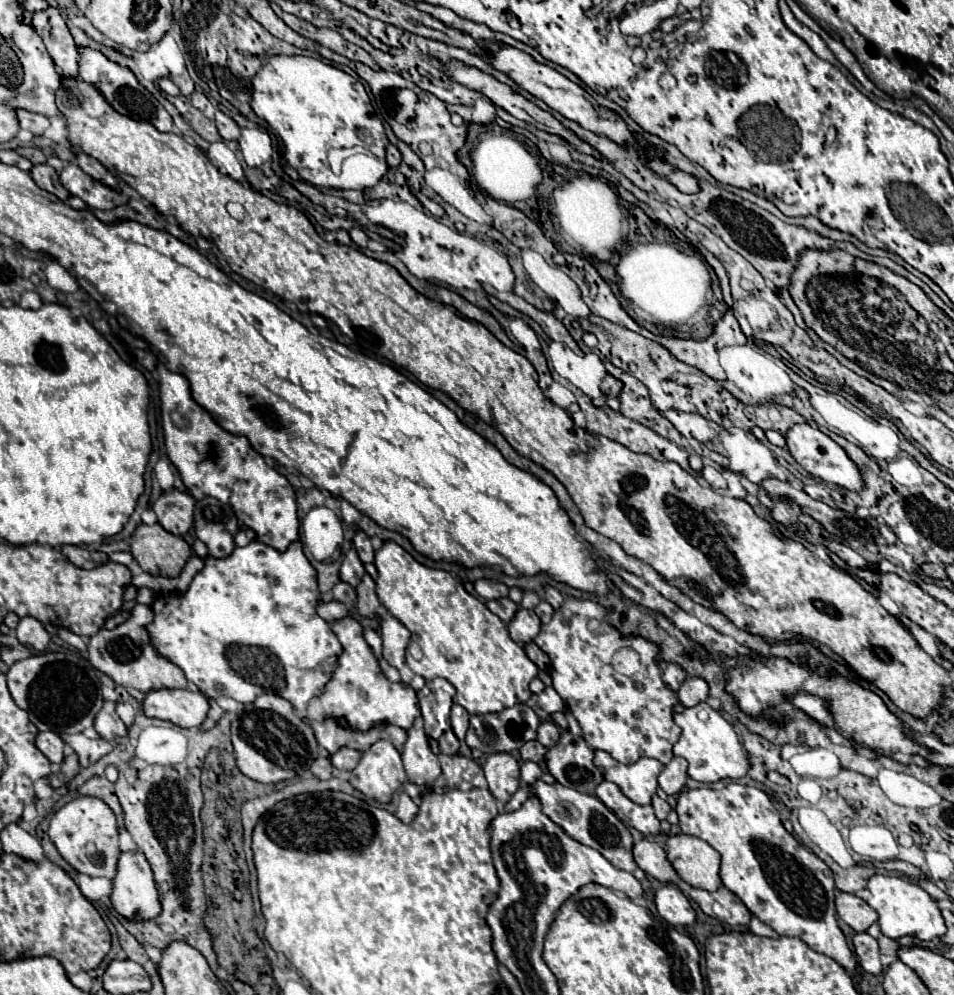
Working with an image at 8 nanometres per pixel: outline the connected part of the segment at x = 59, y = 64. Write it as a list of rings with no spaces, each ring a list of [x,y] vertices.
[[[50,7],[48,11],[34,13],[34,31],[42,37],[56,69],[60,69],[62,75],[76,79],[78,77],[76,45],[58,11]]]

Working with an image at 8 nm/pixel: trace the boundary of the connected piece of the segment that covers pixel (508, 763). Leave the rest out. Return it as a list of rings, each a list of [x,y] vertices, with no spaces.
[[[492,753],[484,763],[484,777],[490,793],[500,801],[508,803],[520,787],[520,767],[510,753]]]

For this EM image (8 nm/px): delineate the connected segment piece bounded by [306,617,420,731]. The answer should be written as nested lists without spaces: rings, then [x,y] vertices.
[[[344,617],[340,621],[334,621],[332,631],[336,633],[338,641],[342,639],[344,653],[338,657],[338,663],[336,663],[338,667],[332,679],[328,681],[328,685],[324,687],[324,693],[310,701],[306,717],[310,721],[322,721],[326,717],[332,717],[338,721],[344,719],[346,723],[340,723],[340,725],[352,731],[368,731],[380,723],[390,723],[402,729],[410,729],[412,721],[420,715],[416,691],[406,683],[390,683],[384,677],[370,645],[364,639],[364,629],[356,619]]]

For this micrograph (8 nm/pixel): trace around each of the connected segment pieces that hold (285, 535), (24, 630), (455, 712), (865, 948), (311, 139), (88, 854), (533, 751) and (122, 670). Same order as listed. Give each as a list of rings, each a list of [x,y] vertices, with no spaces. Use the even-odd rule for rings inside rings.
[[[162,363],[158,365],[158,375],[160,375],[160,401],[162,401],[162,429],[164,429],[164,441],[166,441],[166,453],[168,459],[176,465],[188,493],[194,499],[202,499],[202,497],[216,497],[224,503],[228,503],[238,519],[238,529],[252,529],[256,533],[256,539],[278,549],[278,551],[286,551],[290,543],[300,539],[300,521],[298,521],[298,513],[296,513],[296,495],[292,485],[288,483],[288,479],[284,475],[280,475],[276,469],[268,467],[262,459],[262,455],[258,451],[254,451],[254,447],[250,445],[250,441],[242,435],[232,435],[228,431],[224,431],[210,413],[206,413],[206,409],[202,409],[190,393],[190,383],[186,381],[184,375],[168,371]],[[172,415],[180,415],[182,425],[176,427],[172,423]]]
[[[24,617],[20,619],[16,627],[16,637],[18,641],[28,647],[30,651],[44,651],[50,645],[50,635],[44,629],[44,625],[34,619],[34,617]]]
[[[454,705],[451,709],[450,713],[450,723],[452,729],[454,729],[454,733],[456,733],[456,737],[460,739],[460,741],[464,741],[466,736],[466,729],[468,729],[468,711],[464,709],[464,707],[460,707],[460,705]]]
[[[856,933],[852,939],[858,963],[862,967],[862,971],[872,973],[872,975],[880,975],[882,973],[882,965],[880,965],[880,951],[878,951],[878,943],[874,937],[870,937],[868,933]]]
[[[272,55],[252,77],[250,107],[282,139],[284,159],[298,171],[302,181],[332,189],[366,189],[380,181],[380,177],[338,177],[330,171],[326,159],[332,147],[360,145],[386,163],[384,151],[388,139],[384,125],[376,117],[364,85],[346,71],[312,57]]]
[[[78,797],[58,809],[50,821],[48,829],[50,841],[56,845],[58,853],[80,873],[90,877],[114,879],[116,863],[120,857],[118,845],[118,825],[112,809],[98,797]]]
[[[528,741],[520,749],[520,757],[524,761],[534,761],[534,763],[540,763],[540,765],[544,763],[544,753],[546,753],[546,747],[540,741]]]
[[[138,603],[132,611],[132,617],[126,623],[118,625],[112,631],[102,627],[96,635],[90,637],[88,661],[92,663],[92,667],[96,667],[104,675],[112,677],[118,685],[134,687],[142,693],[148,693],[150,689],[164,689],[164,687],[166,689],[184,689],[188,681],[186,681],[182,669],[178,665],[174,665],[172,661],[168,661],[166,657],[162,657],[152,647],[150,633],[146,629],[146,625],[150,625],[150,621],[154,621],[152,607]]]

